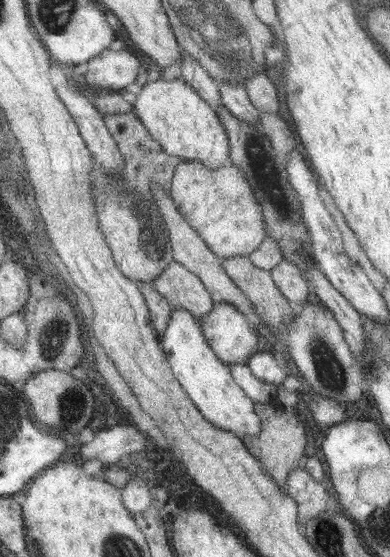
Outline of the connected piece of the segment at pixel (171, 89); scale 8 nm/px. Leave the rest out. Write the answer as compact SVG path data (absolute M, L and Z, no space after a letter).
M181 77L175 81L147 81L137 95L133 113L141 117L149 133L169 155L183 157L185 163L201 161L209 169L221 169L231 163L231 139L217 109L213 109L209 101L205 101L201 93L197 93L197 89L187 85Z

